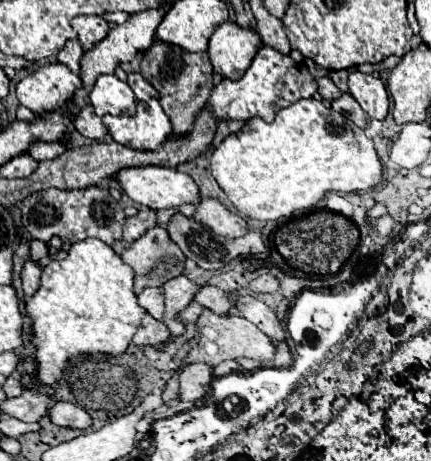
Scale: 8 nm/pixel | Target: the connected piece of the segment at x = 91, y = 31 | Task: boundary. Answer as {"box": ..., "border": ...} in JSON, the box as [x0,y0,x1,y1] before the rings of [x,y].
{"box":[72,16,110,50],"border":[[[76,16],[72,20],[72,28],[74,28],[76,38],[84,50],[94,48],[96,42],[104,40],[110,30],[102,16]]]}

